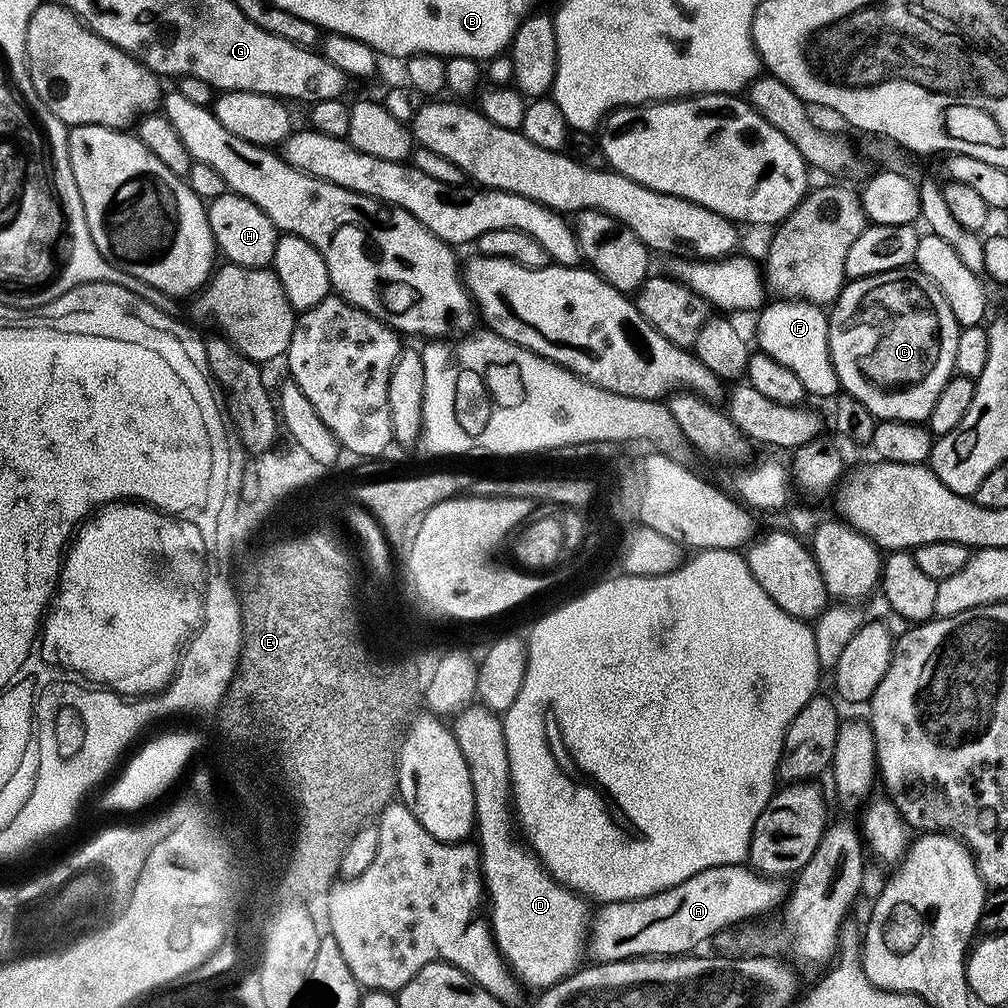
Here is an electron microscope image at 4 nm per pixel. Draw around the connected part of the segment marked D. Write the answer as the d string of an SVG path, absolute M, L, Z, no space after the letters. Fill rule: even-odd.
M473 702L455 713L454 719L456 721L450 724L450 731L454 741L455 751L464 759L464 764L468 767L466 772L466 779L471 782L472 789L474 790L474 806L476 807L476 814L474 817L474 823L480 827L480 832L483 836L482 842L480 841L481 849L481 875L484 878L485 891L488 897L490 905L490 923L492 925L492 932L495 938L496 946L500 952L500 955L505 960L505 963L512 969L513 975L517 981L524 985L534 989L534 992L543 991L546 988L551 988L557 984L558 981L562 981L570 973L576 971L581 965L582 952L580 950L580 944L582 942L582 934L587 933L588 930L588 917L586 918L586 908L584 906L585 901L579 897L577 893L572 892L571 889L565 888L564 885L559 885L555 880L545 871L540 860L537 859L535 853L527 846L524 845L518 838L508 832L508 823L513 823L514 816L510 811L510 781L508 779L508 756L505 754L505 742L504 742L504 722L503 719L497 713L493 712L491 708L484 707L483 703Z

